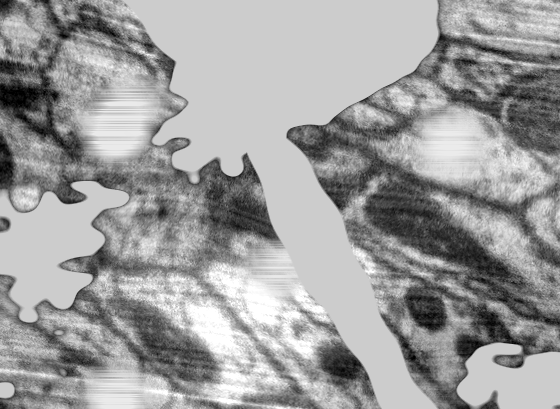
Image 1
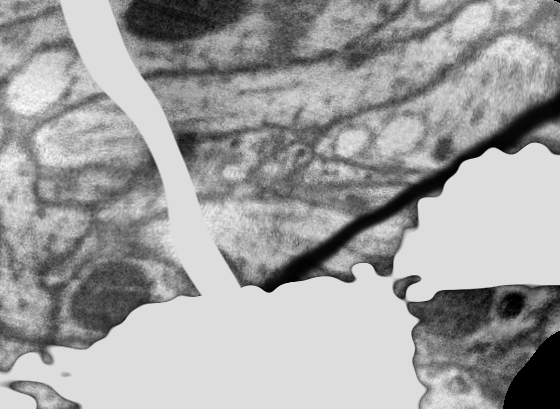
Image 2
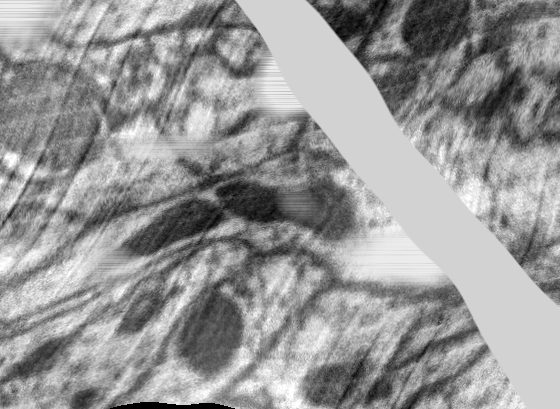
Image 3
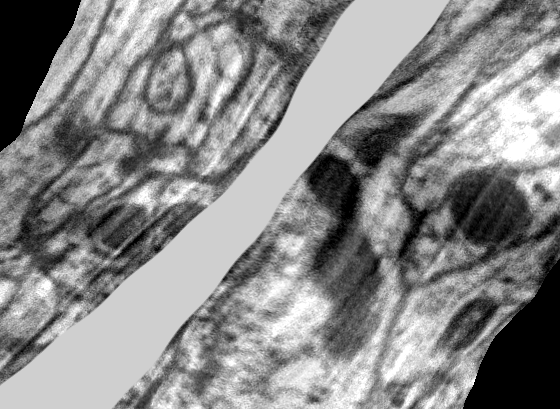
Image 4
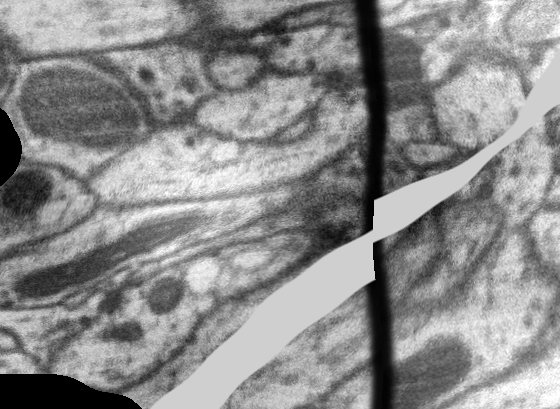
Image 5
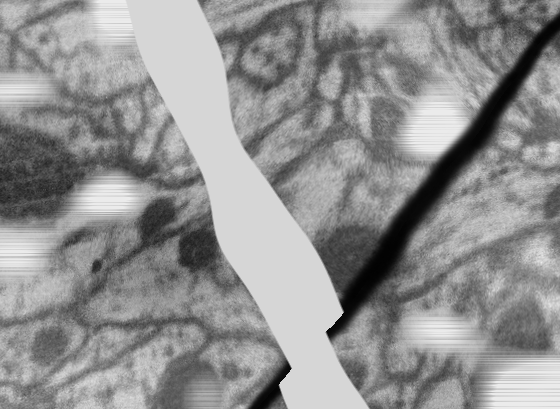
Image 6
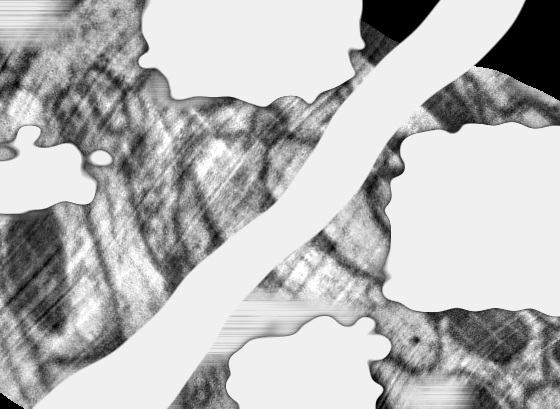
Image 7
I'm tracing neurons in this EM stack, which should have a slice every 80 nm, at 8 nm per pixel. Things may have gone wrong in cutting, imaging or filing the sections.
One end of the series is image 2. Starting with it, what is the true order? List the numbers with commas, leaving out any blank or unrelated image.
2, 7, 5, 1, 3, 4, 6

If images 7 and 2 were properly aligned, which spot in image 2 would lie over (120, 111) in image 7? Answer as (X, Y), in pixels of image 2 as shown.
(92, 186)

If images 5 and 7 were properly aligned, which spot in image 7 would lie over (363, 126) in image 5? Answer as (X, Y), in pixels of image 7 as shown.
(215, 158)

